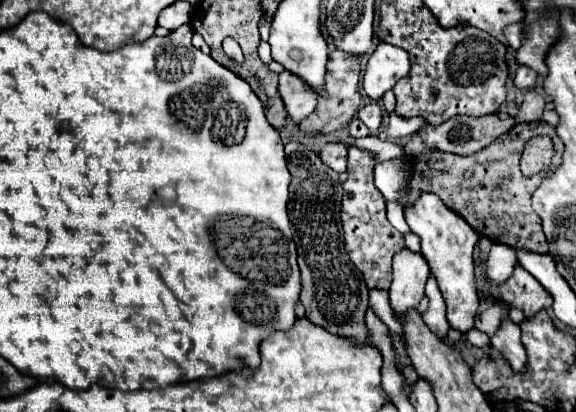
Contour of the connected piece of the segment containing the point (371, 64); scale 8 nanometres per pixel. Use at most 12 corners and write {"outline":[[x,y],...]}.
{"outline":[[381,41],[367,61],[365,93],[375,101],[409,73],[409,55]]}

